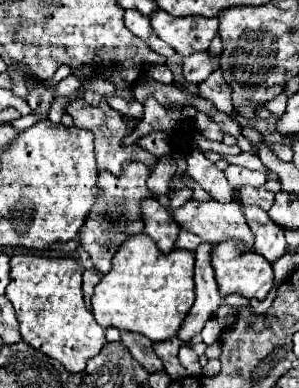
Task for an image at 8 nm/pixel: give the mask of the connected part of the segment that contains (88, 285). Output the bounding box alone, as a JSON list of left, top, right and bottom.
[83,269,99,309]

